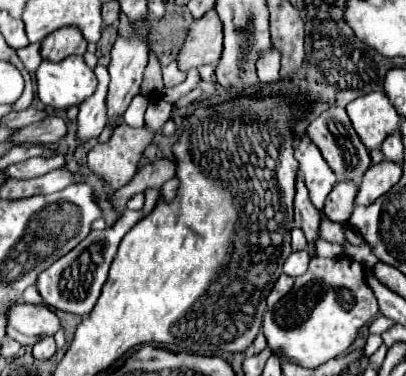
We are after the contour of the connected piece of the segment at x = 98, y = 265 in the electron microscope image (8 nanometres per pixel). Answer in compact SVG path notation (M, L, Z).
M147 188L147 200L145 206L141 210L125 210L125 214L117 220L117 224L113 228L107 228L103 232L91 232L89 238L85 238L85 242L81 242L81 246L75 246L69 254L65 254L63 258L59 258L53 266L49 266L47 270L43 270L37 278L37 290L43 298L45 306L51 306L55 310L63 310L63 312L71 312L71 314L89 314L101 294L101 286L107 280L107 272L109 272L109 264L117 254L119 242L121 238L143 218L147 216L155 204L159 200L159 190L157 188Z

